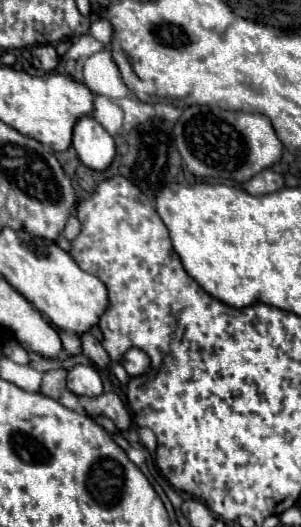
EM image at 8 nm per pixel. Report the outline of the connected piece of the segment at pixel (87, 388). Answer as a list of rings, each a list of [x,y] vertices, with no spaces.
[[[78,364],[68,370],[67,388],[77,396],[98,397],[102,393],[102,379],[94,367]]]

